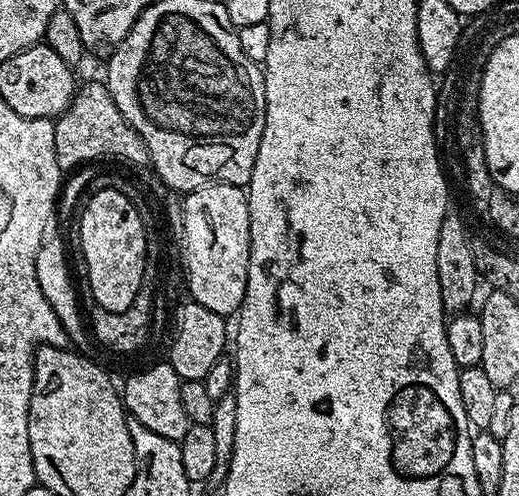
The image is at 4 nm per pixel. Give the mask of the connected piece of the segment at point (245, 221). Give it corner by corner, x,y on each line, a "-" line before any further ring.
210,183
183,196
185,239
182,263
188,267
186,291
191,302
206,305
210,313
232,317
239,312
250,261
250,213
245,188
229,183

